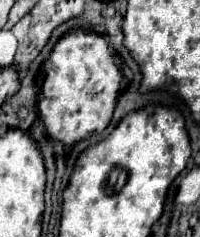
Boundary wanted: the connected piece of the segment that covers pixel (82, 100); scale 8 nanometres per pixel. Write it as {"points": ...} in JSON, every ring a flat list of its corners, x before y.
{"points":[[75,29,73,33,63,35,55,43,49,59,45,61,45,81,39,95,39,117,47,133,65,145,73,145,81,139,87,139,91,133,101,133,111,121,117,95,121,89,121,79,123,79,123,73,115,63,115,55,111,53,111,47,105,35,99,35,89,29,87,31]]}

